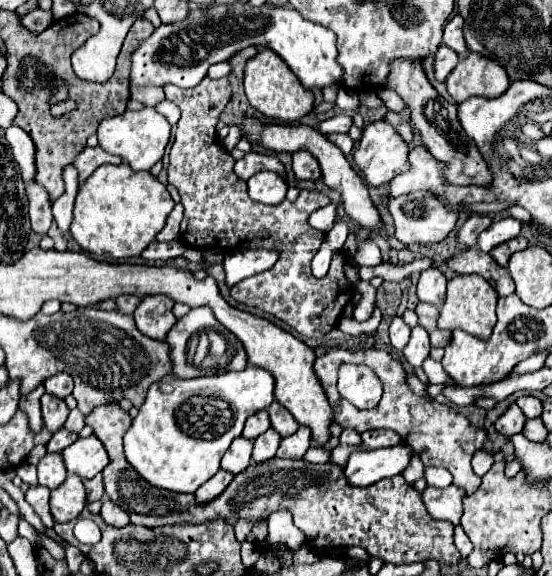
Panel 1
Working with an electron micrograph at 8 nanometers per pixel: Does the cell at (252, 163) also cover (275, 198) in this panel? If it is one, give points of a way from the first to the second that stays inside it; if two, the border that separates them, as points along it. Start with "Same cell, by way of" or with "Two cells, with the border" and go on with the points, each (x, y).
Two cells, with the border (247, 182), (249, 179), (252, 179), (254, 174), (259, 174), (264, 170), (279, 174), (280, 178), (287, 181)

